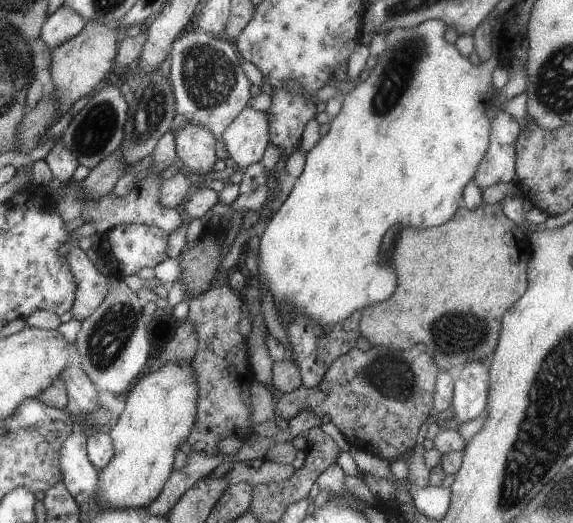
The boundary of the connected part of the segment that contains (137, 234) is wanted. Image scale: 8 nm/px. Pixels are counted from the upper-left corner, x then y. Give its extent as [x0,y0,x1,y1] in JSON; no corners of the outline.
[98,224,169,280]

